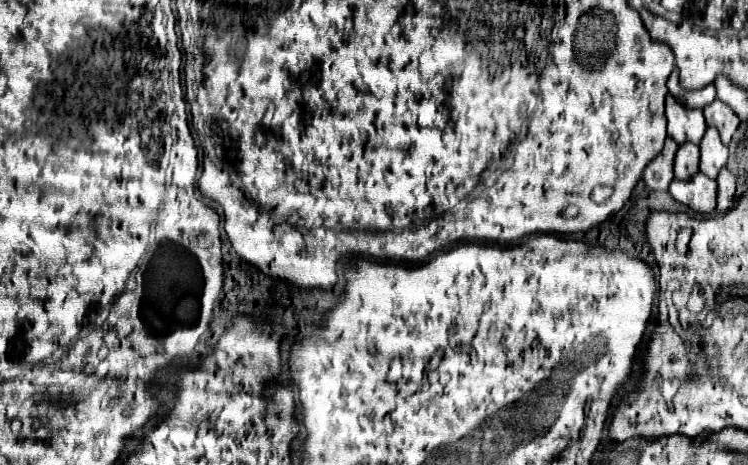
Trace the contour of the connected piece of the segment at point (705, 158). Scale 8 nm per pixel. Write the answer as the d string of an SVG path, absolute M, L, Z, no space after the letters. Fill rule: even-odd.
M709 127L699 143L699 149L701 149L701 163L699 163L699 171L705 173L707 177L715 179L719 169L725 167L727 163L727 157L729 157L729 151L727 147L721 143L717 131L713 131L713 127Z

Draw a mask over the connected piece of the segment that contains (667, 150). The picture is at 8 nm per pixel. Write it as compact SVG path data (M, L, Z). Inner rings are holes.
M665 139L663 151L645 167L643 171L643 181L649 189L655 191L667 191L669 183L673 181L673 161L677 153L677 143L673 139Z

